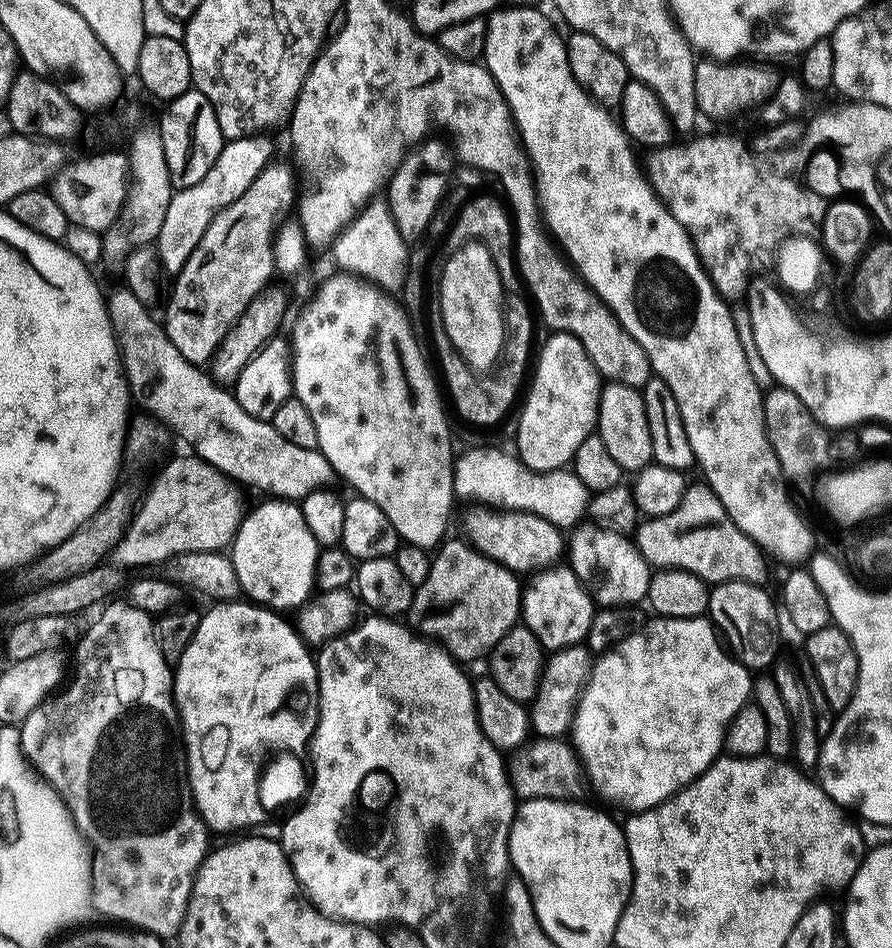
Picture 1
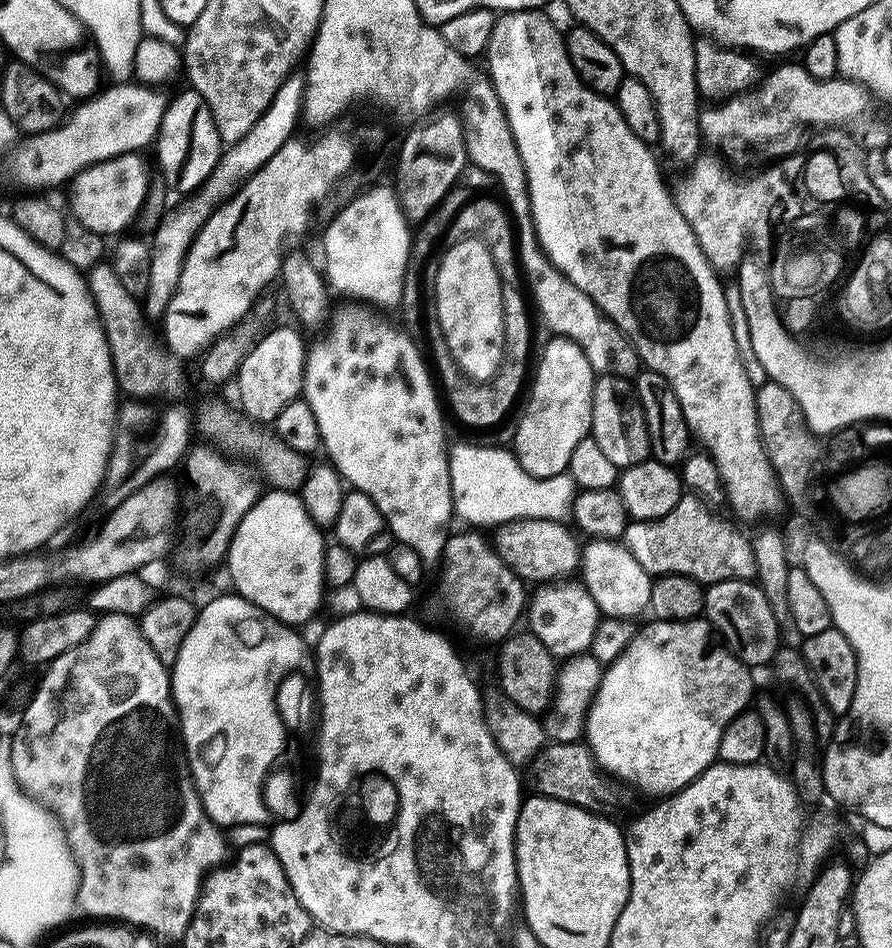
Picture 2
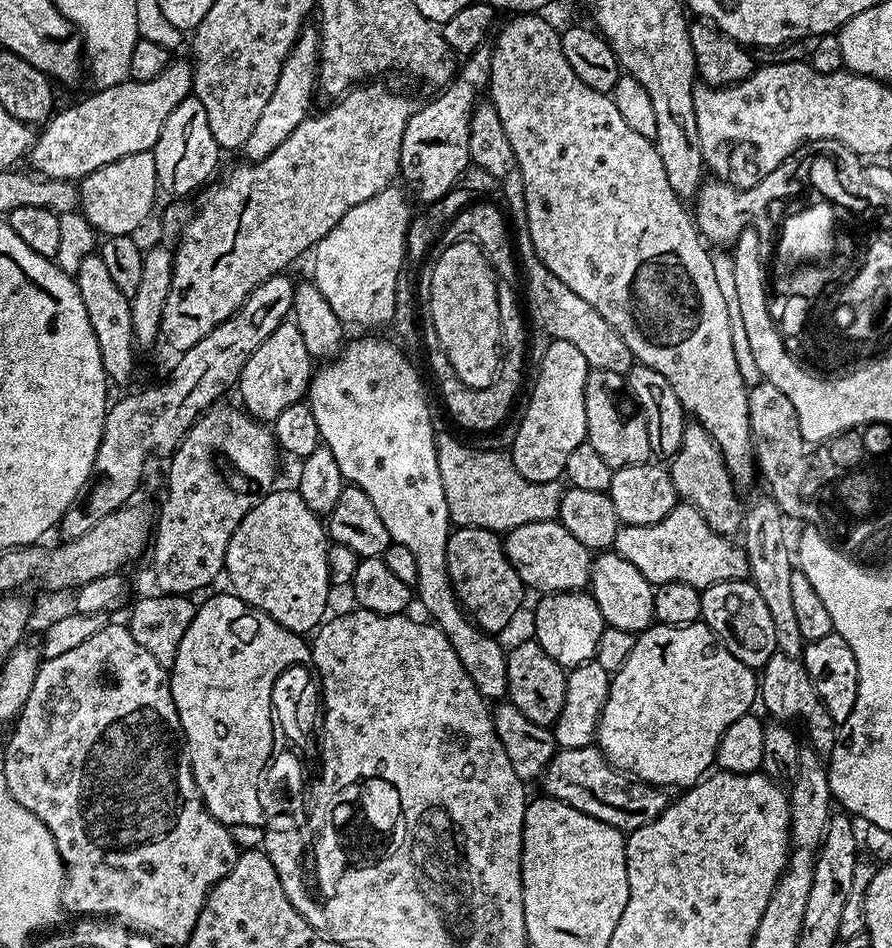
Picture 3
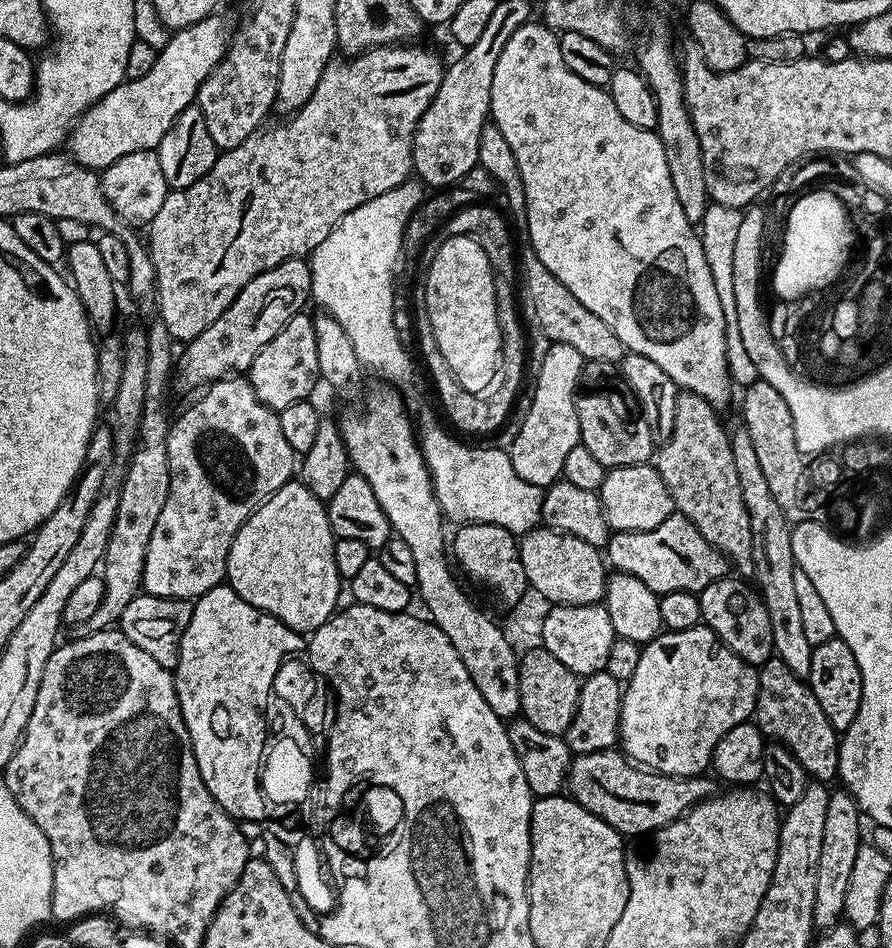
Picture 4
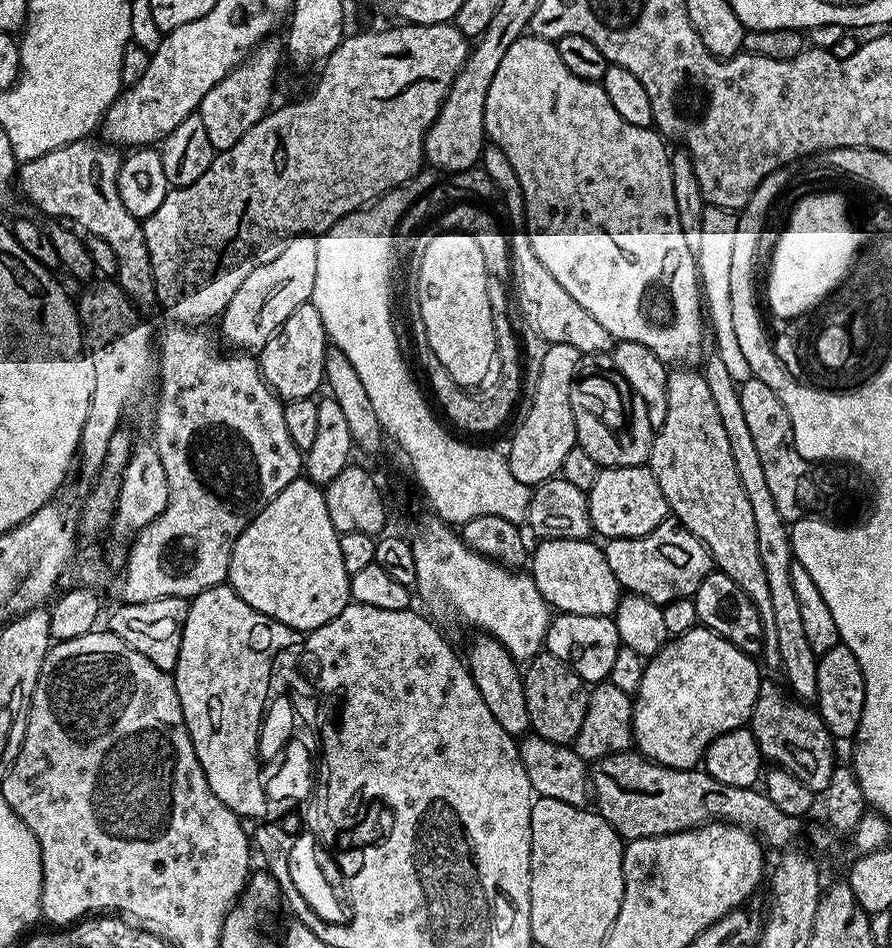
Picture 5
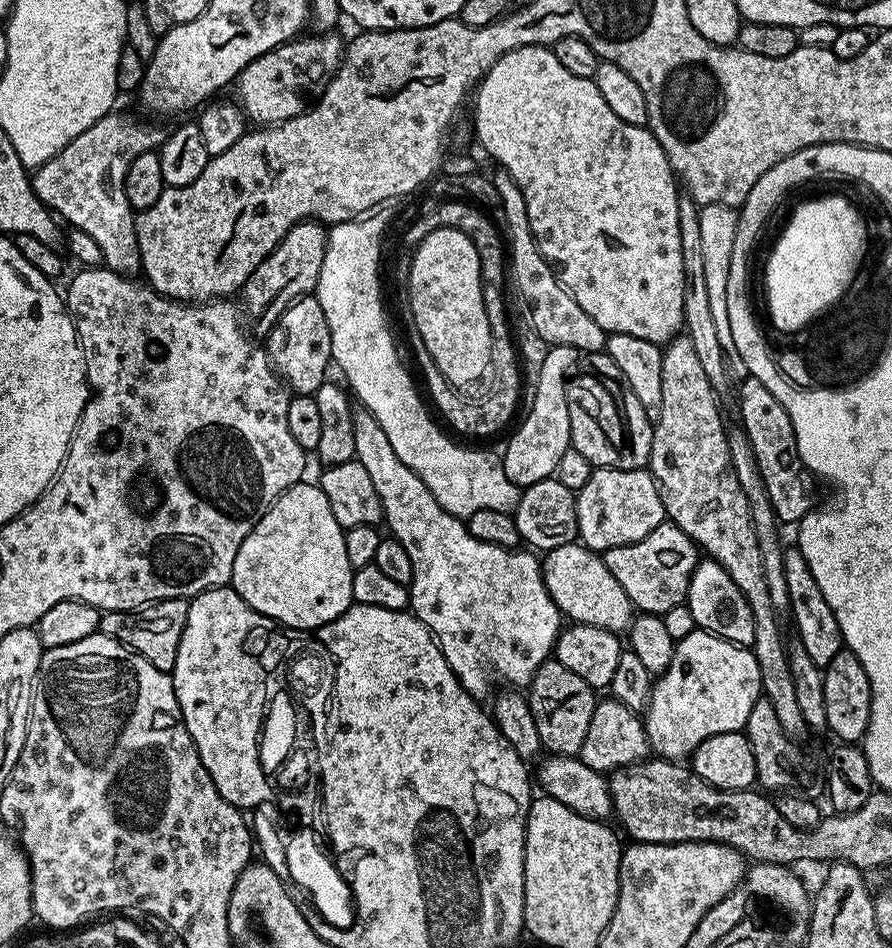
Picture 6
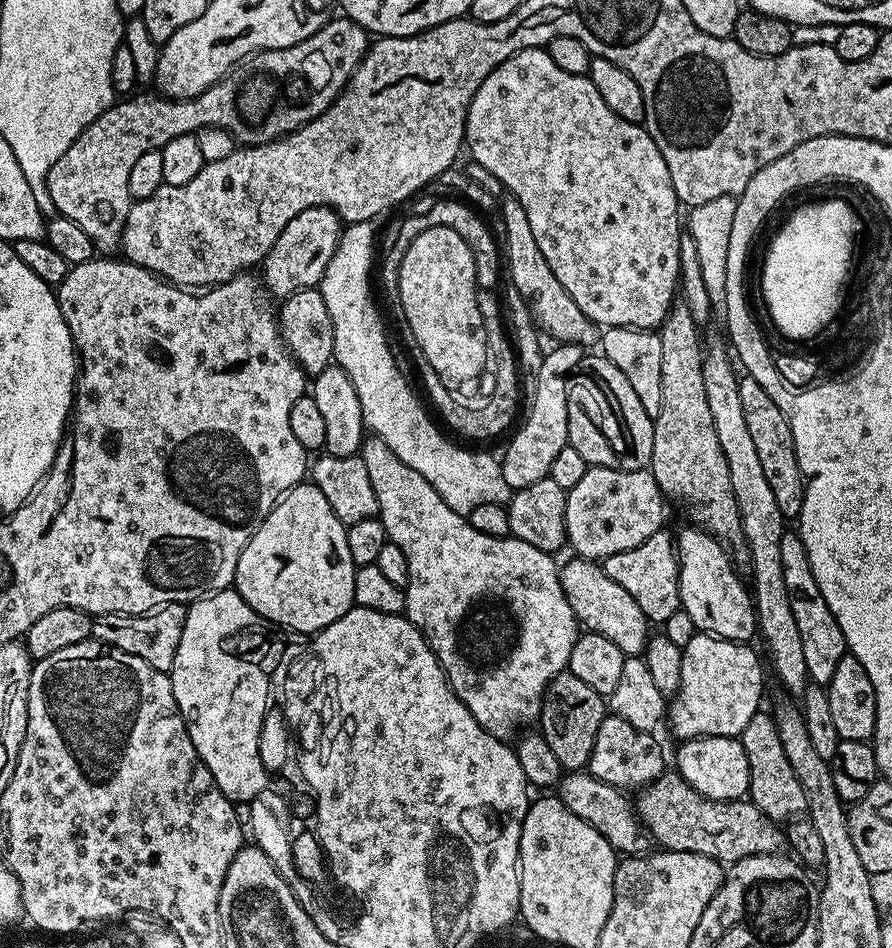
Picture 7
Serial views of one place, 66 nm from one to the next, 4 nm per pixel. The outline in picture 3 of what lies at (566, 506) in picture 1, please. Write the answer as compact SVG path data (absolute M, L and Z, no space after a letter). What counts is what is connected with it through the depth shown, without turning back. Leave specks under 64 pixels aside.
M444 435L437 439L436 453L453 525L488 528L497 534L507 534L523 524L557 519L562 499L561 485L556 482L535 484L522 478L505 453L503 456L500 452L479 452Z

